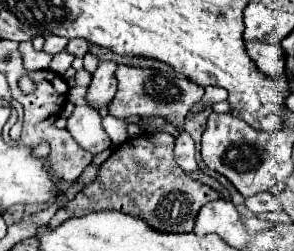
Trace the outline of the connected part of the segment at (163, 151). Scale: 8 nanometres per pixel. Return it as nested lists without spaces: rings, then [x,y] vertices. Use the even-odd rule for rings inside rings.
[[[161,132],[161,134],[139,134],[137,138],[125,140],[117,146],[113,153],[99,168],[95,180],[85,186],[65,208],[57,210],[51,218],[51,228],[67,222],[71,218],[85,216],[95,210],[119,210],[123,214],[131,214],[141,218],[147,226],[159,232],[173,232],[173,234],[187,234],[195,228],[195,216],[199,210],[217,198],[223,198],[217,190],[203,186],[183,174],[173,158],[175,136]]]

